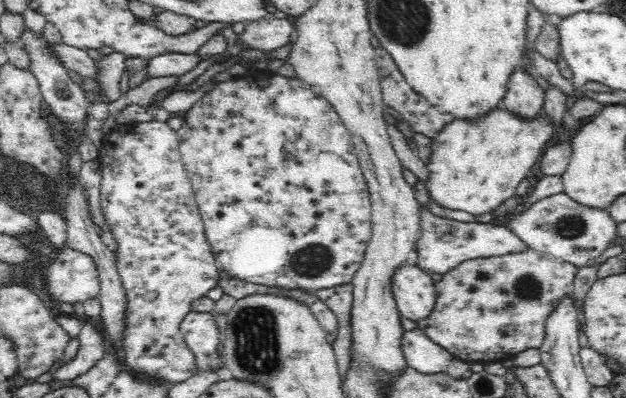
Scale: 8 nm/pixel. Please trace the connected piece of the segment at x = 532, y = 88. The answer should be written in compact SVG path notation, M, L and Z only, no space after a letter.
M518 68L508 78L508 87L500 102L500 108L518 118L536 118L541 114L544 93L545 90L530 73Z

